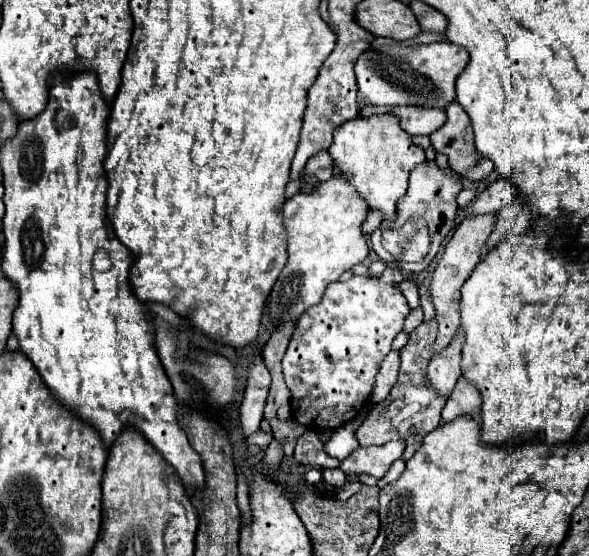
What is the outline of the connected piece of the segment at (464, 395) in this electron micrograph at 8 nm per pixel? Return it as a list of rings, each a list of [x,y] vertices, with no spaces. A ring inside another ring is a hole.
[[[463,377],[457,381],[451,397],[447,399],[443,407],[443,423],[449,423],[457,415],[471,415],[477,417],[481,411],[481,397],[475,385],[463,381]]]

